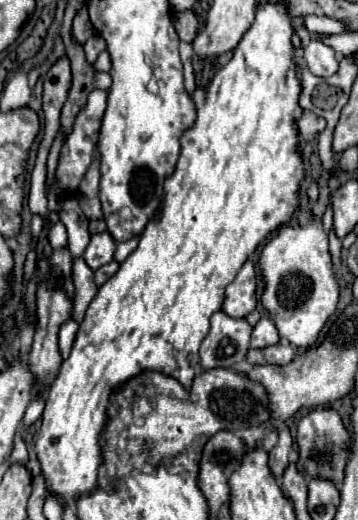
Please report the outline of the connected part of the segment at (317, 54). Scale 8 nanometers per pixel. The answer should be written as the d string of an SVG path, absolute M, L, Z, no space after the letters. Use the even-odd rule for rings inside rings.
M312 40L304 46L304 60L306 60L308 70L314 76L322 76L322 78L332 76L338 68L338 58L334 50L318 40Z

